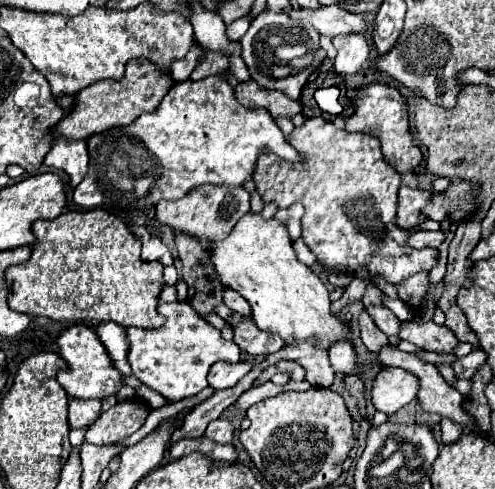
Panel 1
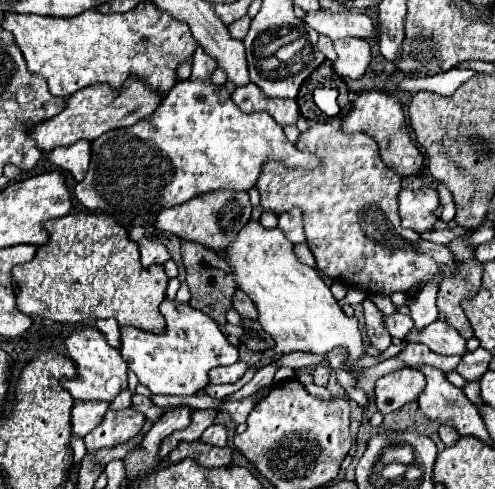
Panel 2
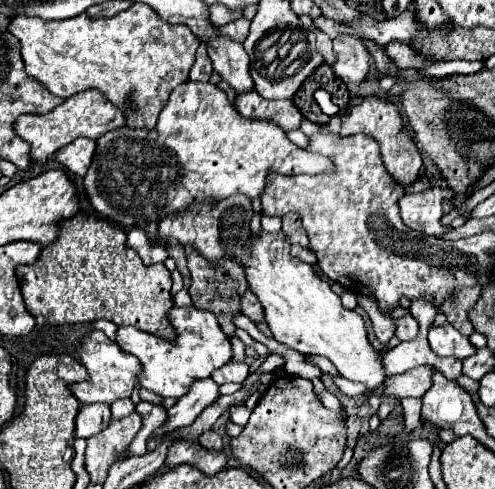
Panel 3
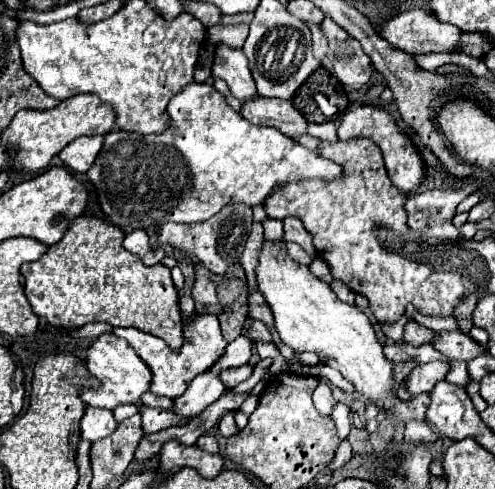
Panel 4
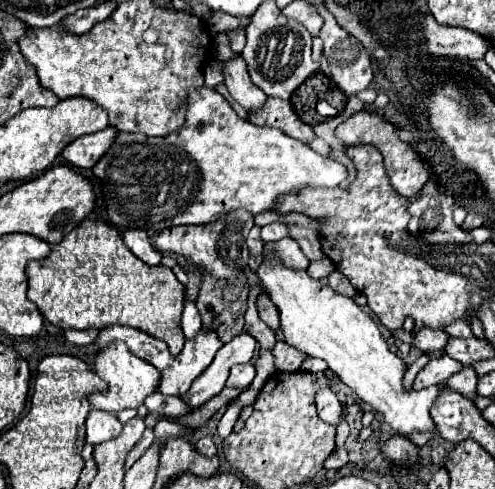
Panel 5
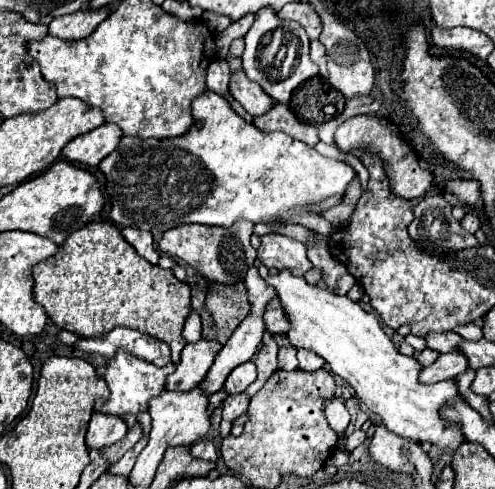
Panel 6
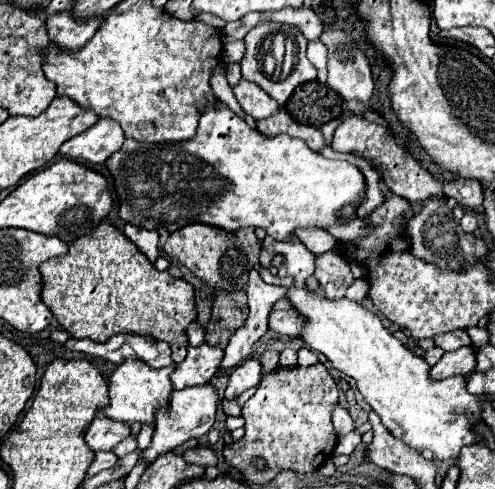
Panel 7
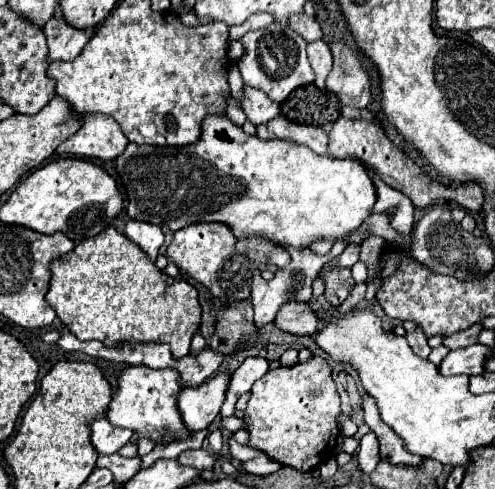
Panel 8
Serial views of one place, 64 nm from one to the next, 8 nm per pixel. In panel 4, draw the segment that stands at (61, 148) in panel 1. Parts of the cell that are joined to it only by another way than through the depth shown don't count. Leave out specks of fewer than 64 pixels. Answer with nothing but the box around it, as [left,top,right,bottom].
[60,136,104,172]

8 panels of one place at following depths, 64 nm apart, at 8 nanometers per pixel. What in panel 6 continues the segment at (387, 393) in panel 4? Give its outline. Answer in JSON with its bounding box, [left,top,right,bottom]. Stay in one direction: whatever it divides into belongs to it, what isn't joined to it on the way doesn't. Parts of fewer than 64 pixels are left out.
[258,266,466,452]

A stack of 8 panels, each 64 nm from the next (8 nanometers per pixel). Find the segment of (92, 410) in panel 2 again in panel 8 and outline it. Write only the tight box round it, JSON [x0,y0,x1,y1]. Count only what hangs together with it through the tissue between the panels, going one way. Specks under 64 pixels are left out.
[92,416,134,454]

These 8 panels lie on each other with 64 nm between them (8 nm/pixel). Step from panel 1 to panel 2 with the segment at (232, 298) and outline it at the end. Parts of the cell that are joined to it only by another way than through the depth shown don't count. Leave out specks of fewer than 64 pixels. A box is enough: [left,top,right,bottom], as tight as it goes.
[232,290,258,322]

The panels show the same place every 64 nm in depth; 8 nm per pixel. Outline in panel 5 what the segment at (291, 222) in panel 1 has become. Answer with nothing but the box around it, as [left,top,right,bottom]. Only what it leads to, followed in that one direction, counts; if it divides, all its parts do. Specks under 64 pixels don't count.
[290,226,326,262]

